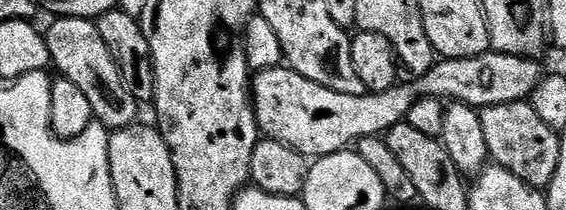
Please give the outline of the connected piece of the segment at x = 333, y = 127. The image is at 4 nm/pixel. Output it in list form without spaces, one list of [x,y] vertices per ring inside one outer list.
[[[494,50],[481,54],[477,58],[440,59],[424,76],[408,79],[408,84],[399,82],[394,88],[365,96],[337,94],[337,90],[329,90],[317,82],[309,82],[309,78],[297,74],[290,66],[280,66],[254,73],[251,82],[251,98],[255,105],[259,131],[266,139],[285,142],[285,146],[293,146],[293,150],[297,150],[302,156],[318,158],[350,149],[363,136],[385,134],[393,126],[404,123],[409,110],[417,101],[424,98],[467,104],[476,110],[489,106],[501,106],[505,102],[527,100],[533,94],[533,90],[537,90],[539,81],[545,75],[545,69],[538,64],[539,62],[538,59],[529,56],[514,56]]]

